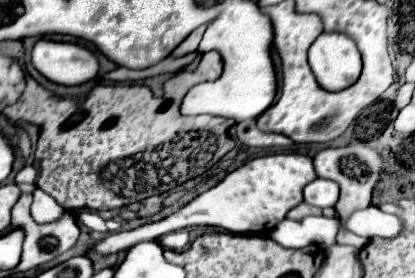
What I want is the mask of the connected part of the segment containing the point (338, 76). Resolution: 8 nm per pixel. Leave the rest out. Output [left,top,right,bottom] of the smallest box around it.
[308,33,362,91]

